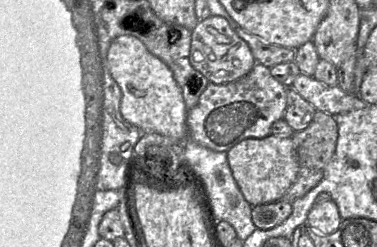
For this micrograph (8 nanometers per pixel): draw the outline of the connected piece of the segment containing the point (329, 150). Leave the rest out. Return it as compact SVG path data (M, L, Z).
M316 110L310 125L306 129L296 132L293 135L292 140L298 155L299 172L295 182L280 199L289 203L293 203L296 199L306 195L323 179L325 168L336 150L338 140L337 122L333 115Z

